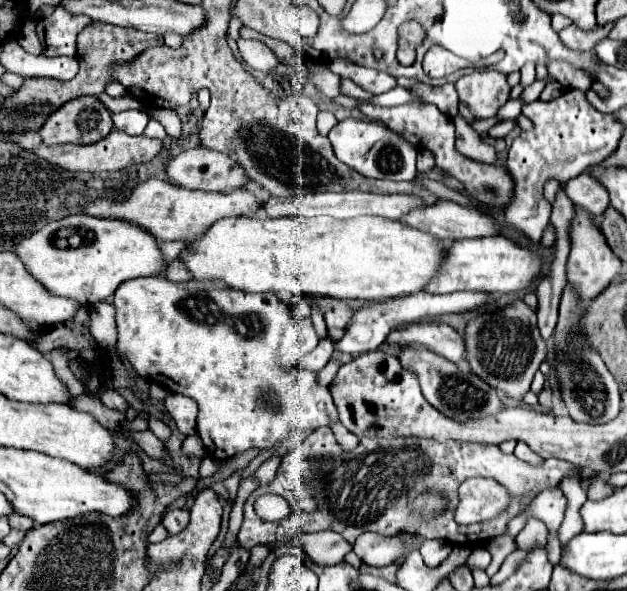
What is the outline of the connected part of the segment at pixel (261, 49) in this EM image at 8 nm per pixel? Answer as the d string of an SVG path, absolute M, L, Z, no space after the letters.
M240 39L238 41L238 49L242 59L258 71L272 71L278 65L276 55L262 43L262 41L254 41L254 39Z

